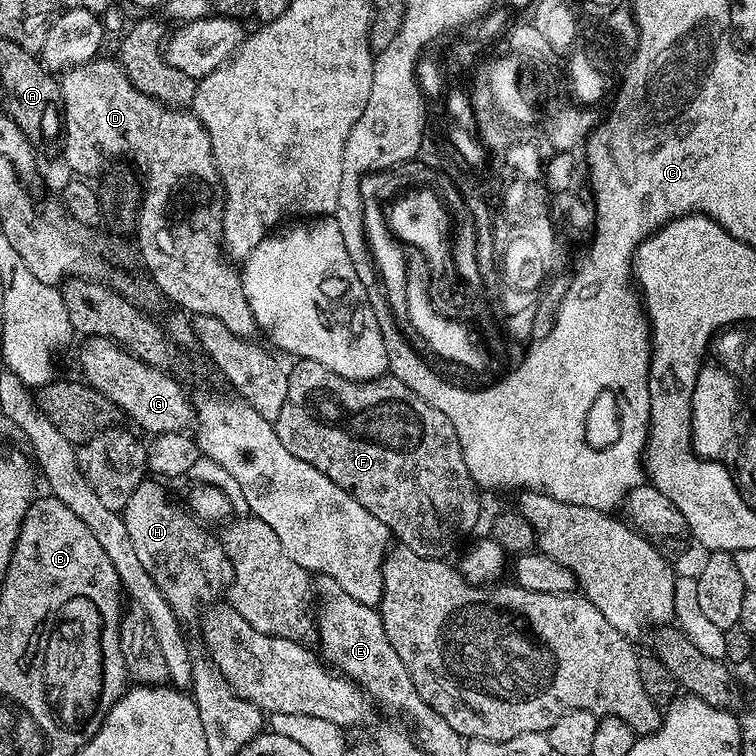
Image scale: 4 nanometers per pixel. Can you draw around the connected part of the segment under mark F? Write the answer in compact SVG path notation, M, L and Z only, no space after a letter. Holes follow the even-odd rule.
M297 359L293 364L296 365L287 369L289 386L286 387L286 400L275 421L282 446L286 446L294 458L302 458L302 462L308 462L322 472L358 501L366 512L386 524L403 547L431 560L451 557L460 539L470 535L480 520L482 492L466 466L466 458L450 418L446 418L442 410L434 410L434 406L427 404L426 414L422 412L422 416L430 424L420 420L420 434L418 438L412 438L410 410L404 410L408 404L398 404L396 396L398 388L402 387L398 378L385 374L376 380L351 380L334 374L334 370L326 370L322 362ZM424 428L430 428L430 436L426 436Z

